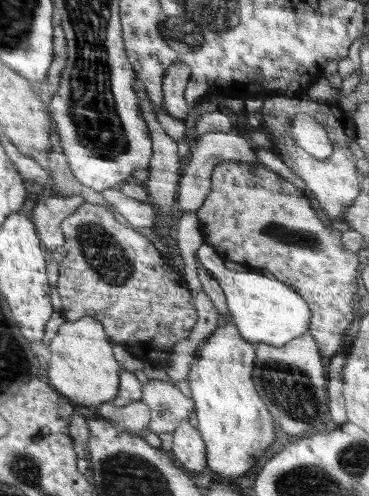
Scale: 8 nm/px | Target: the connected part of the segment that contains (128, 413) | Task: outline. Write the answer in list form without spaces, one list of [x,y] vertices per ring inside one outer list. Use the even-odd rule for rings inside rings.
[[[143,400],[131,403],[123,408],[117,408],[113,403],[102,403],[97,411],[104,420],[115,425],[120,432],[128,434],[144,434],[151,421],[150,408]]]

